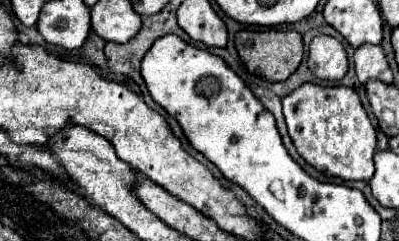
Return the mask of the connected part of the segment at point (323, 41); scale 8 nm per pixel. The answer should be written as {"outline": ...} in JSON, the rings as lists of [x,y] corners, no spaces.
{"outline":[[[329,35],[313,37],[307,63],[311,73],[325,81],[341,81],[347,73],[347,53],[343,45]]]}

